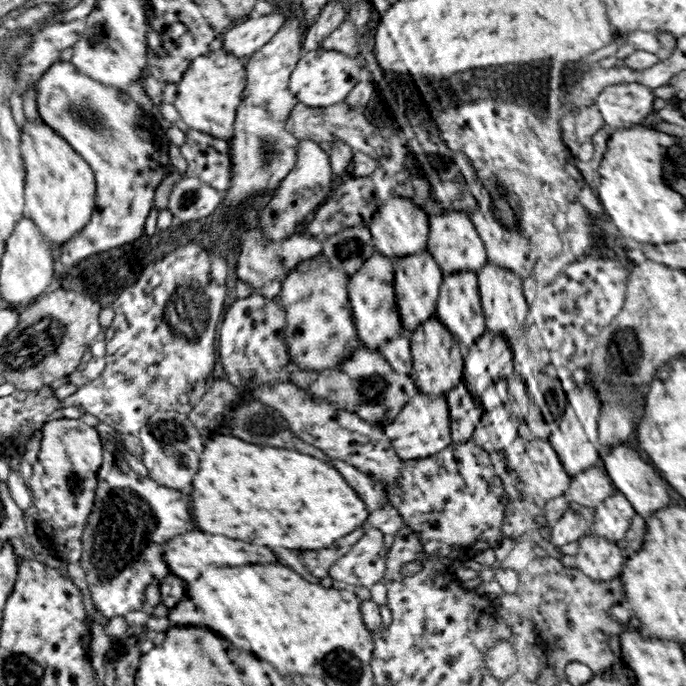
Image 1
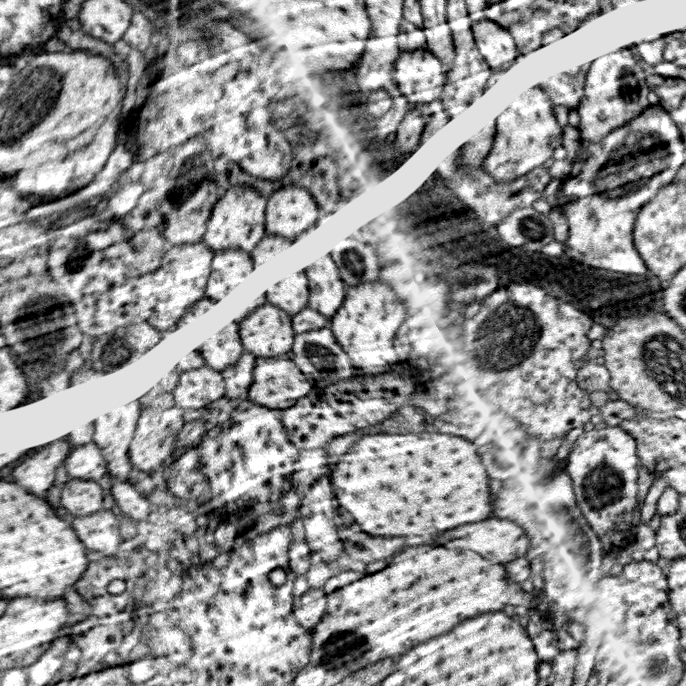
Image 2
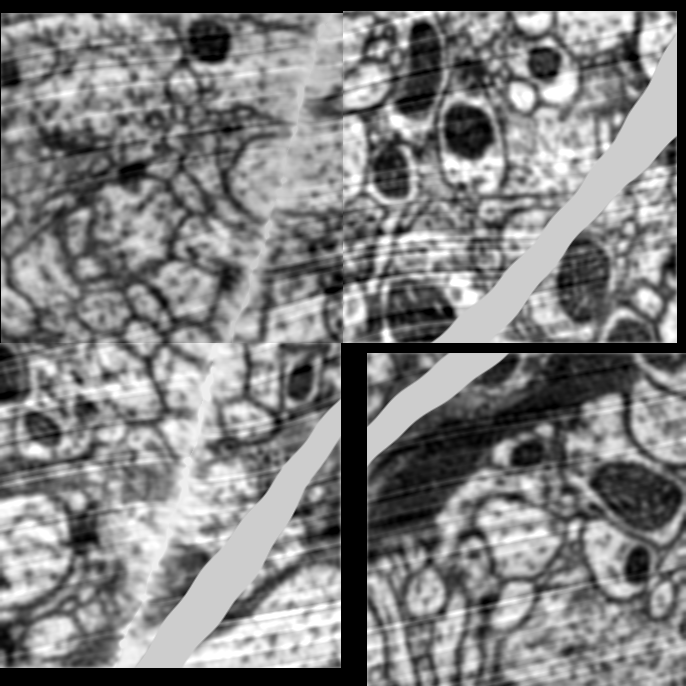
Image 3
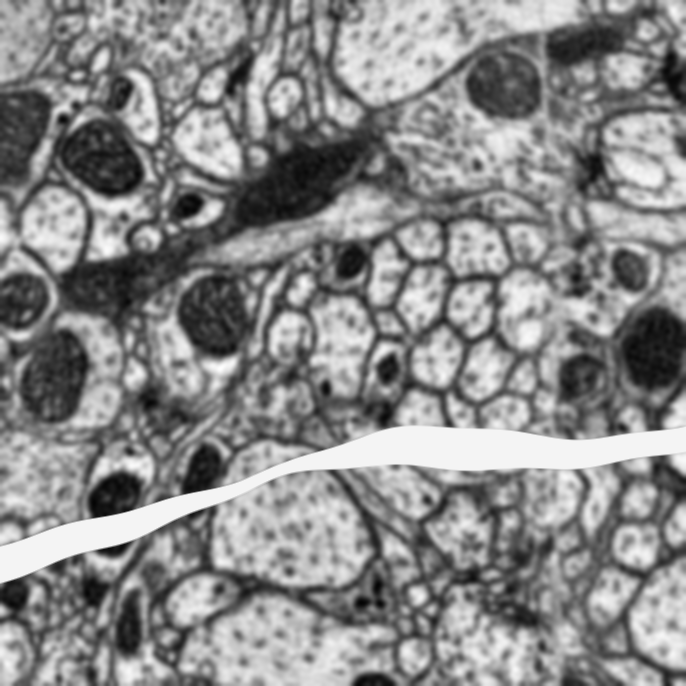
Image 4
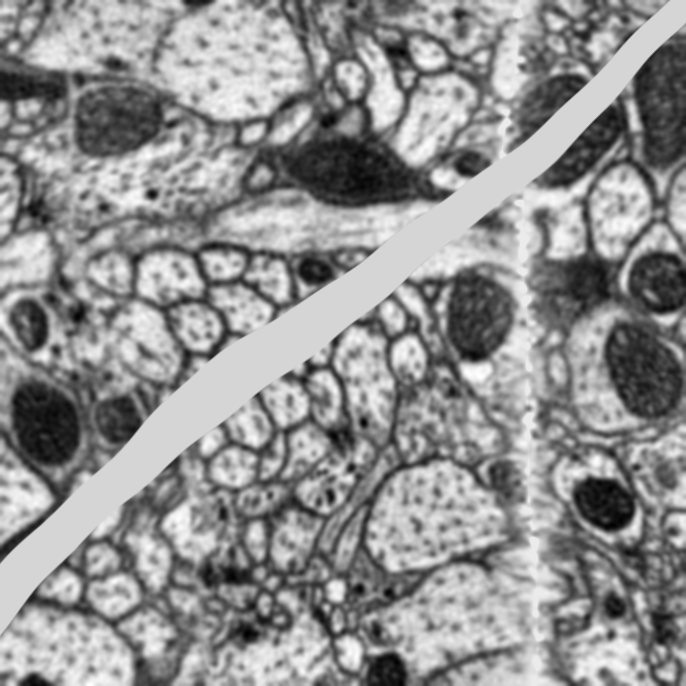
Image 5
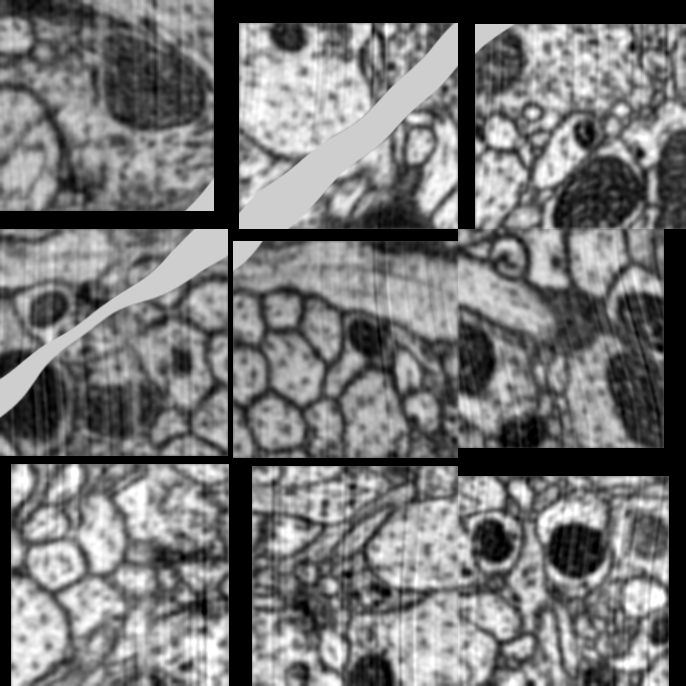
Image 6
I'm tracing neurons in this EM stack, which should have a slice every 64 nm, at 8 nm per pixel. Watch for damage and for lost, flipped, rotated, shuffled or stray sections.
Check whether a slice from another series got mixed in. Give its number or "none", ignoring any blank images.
none

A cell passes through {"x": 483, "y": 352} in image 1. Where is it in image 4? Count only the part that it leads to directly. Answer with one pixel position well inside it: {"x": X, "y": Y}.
{"x": 483, "y": 374}

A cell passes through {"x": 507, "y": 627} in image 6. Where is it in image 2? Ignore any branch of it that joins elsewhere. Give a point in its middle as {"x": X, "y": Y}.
{"x": 496, "y": 540}

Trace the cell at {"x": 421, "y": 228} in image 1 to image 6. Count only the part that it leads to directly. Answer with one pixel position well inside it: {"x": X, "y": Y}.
{"x": 284, "y": 311}

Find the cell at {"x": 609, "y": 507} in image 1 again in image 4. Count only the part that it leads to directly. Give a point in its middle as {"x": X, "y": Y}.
{"x": 639, "y": 546}

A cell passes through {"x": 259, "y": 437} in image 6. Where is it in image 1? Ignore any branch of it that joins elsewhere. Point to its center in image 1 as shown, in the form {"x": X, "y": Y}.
{"x": 437, "y": 360}

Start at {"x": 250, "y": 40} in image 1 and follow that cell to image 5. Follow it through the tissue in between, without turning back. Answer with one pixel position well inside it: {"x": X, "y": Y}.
{"x": 428, "y": 55}

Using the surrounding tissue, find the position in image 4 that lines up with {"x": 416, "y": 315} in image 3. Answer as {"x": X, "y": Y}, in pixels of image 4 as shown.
{"x": 216, "y": 318}

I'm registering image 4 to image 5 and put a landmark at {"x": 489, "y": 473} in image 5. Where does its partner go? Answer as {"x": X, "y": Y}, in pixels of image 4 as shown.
{"x": 216, "y": 462}

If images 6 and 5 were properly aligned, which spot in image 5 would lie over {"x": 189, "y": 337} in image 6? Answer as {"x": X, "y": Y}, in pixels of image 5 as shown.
{"x": 151, "y": 321}

